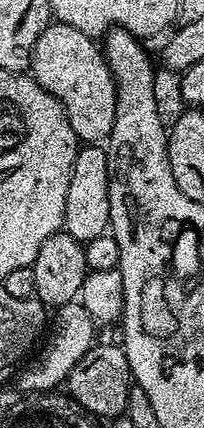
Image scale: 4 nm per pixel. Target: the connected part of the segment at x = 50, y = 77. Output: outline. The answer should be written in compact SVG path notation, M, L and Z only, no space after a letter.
M51 21L44 32L40 32L30 52L28 70L48 93L60 100L79 143L105 143L116 120L114 74L106 65L105 55L95 39L68 24Z

